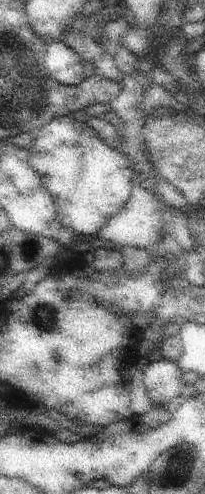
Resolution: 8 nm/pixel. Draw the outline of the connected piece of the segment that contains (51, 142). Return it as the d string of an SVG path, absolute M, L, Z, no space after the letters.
M57 116L54 117L50 122L47 122L40 130L39 133L34 137L34 140L31 142L30 154L28 155L29 163L32 165L32 168L39 174L39 177L43 180L45 187L49 190L49 193L53 196L56 212L58 215L58 220L61 222L63 227L69 227L73 229L76 233L76 236L79 235L89 235L97 240L97 235L100 233L101 228L105 227L105 224L109 221L110 217L116 216L130 200L132 194L132 185L134 182L134 176L136 175L137 169L135 168L134 161L131 159L130 155L127 155L123 150L116 147L111 147L100 135L99 132L96 132L95 128L92 128L87 122L78 121L73 118L73 116Z

